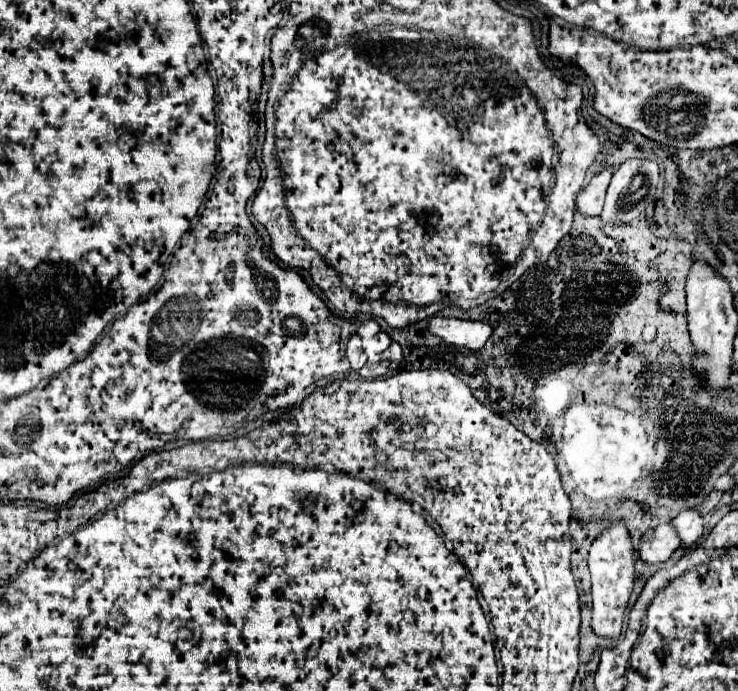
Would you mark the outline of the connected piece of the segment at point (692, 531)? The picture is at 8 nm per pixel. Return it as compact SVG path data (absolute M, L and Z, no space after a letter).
M684 510L684 512L680 512L670 524L678 532L680 542L682 542L684 548L690 548L692 544L696 544L696 540L702 536L702 530L704 530L702 516L696 510Z

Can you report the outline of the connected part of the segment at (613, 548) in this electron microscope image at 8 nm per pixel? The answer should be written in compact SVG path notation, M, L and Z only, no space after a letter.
M624 524L608 526L590 546L588 568L592 576L592 630L600 638L616 640L622 630L624 610L634 586L634 564L636 554L632 550L632 540Z

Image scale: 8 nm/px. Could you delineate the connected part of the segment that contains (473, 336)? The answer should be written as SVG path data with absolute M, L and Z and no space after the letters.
M434 316L430 320L430 332L444 338L448 344L480 350L486 344L488 336L492 334L492 326L486 322Z

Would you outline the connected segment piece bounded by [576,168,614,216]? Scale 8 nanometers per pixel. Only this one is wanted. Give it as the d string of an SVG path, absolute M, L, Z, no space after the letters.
M606 168L602 174L590 180L590 184L576 196L576 212L580 212L582 216L600 216L612 172L614 168Z

